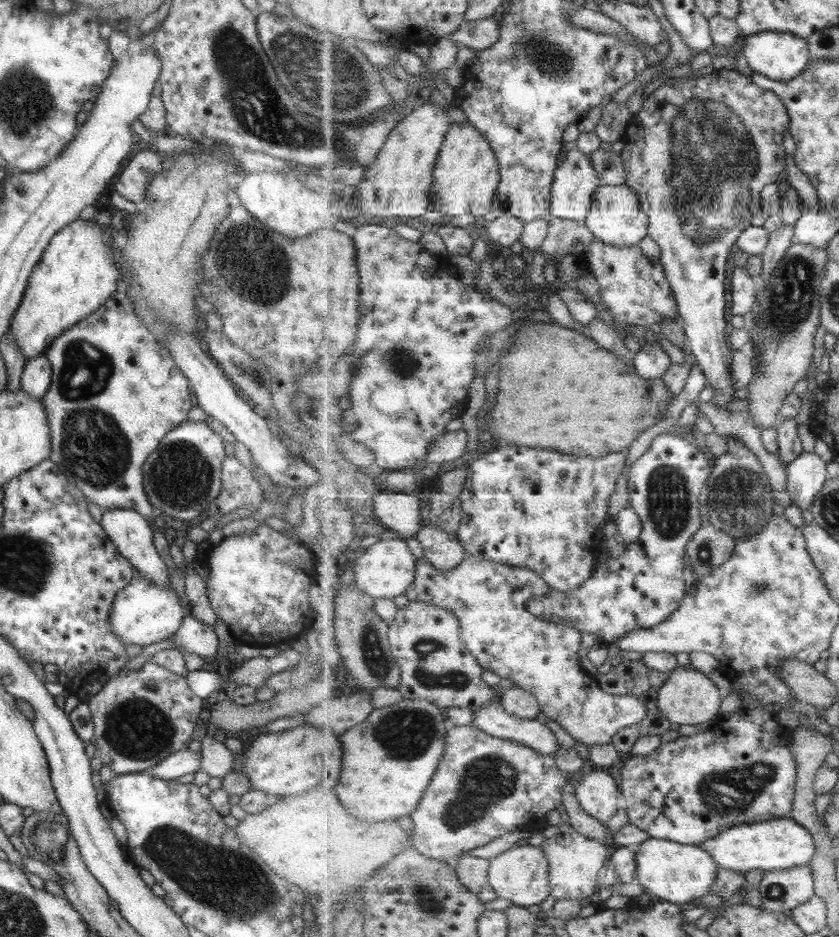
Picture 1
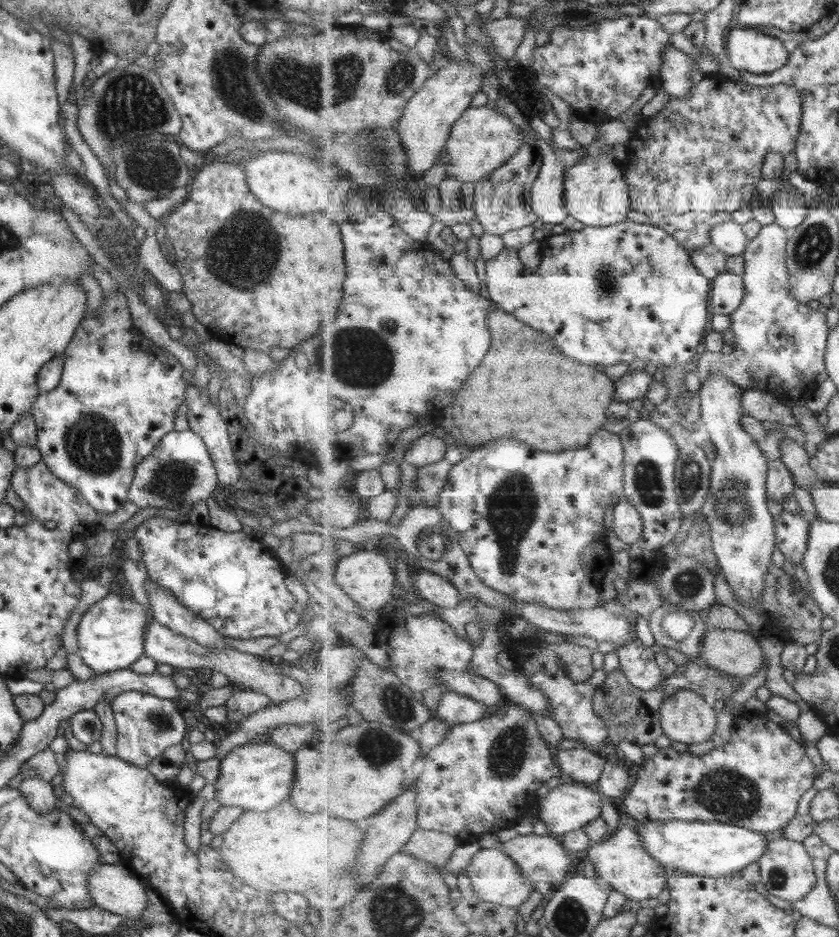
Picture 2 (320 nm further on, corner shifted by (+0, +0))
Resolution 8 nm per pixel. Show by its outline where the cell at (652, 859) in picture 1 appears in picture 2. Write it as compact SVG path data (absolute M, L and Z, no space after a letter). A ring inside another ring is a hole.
M632 822L619 825L618 830L613 832L609 839L600 844L593 844L587 851L585 863L587 872L593 867L595 876L607 888L616 889L632 901L646 902L650 898L656 899L660 892L669 888L669 874L657 859L647 853L639 829L633 826Z

